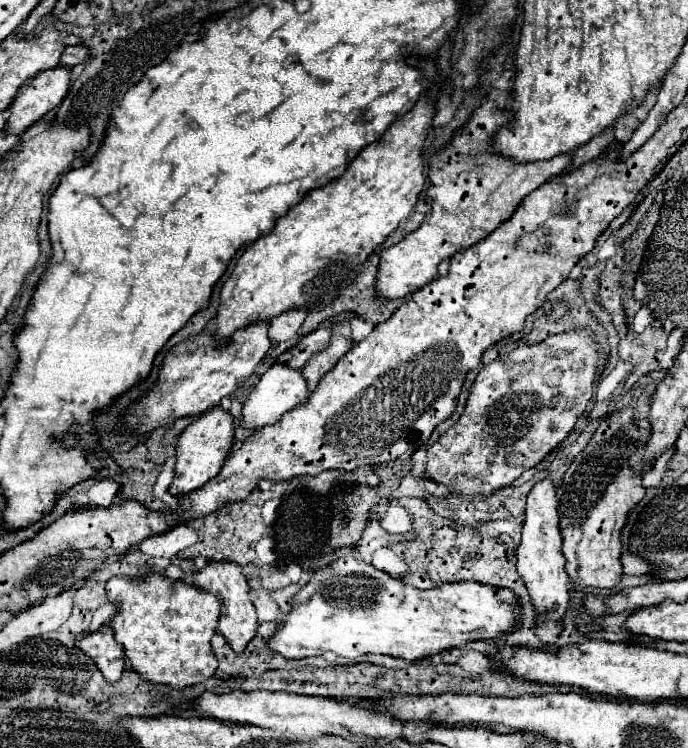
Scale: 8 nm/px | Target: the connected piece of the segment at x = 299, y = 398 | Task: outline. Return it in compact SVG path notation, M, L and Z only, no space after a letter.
M274 364L262 378L260 382L254 386L254 390L248 394L244 408L242 408L242 416L240 416L240 426L248 428L248 430L258 430L260 426L268 426L280 420L280 416L288 410L292 410L298 404L304 404L308 398L308 388L306 388L306 380L302 378L300 370L290 370L286 364Z

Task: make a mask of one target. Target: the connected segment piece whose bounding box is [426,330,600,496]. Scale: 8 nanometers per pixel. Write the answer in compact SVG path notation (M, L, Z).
M576 330L576 332L568 332L568 334L558 334L558 336L550 336L548 340L544 340L542 344L534 344L534 346L522 346L516 348L508 354L502 354L500 358L496 358L494 362L490 362L476 378L470 398L466 402L464 414L460 416L460 420L438 438L438 442L434 446L428 448L428 460L426 460L426 474L432 476L434 482L448 486L454 494L462 494L462 496L492 496L494 492L498 492L500 488L506 488L512 480L516 480L522 472L534 468L538 462L542 462L574 428L576 420L584 414L588 400L592 398L592 390L594 390L594 376L596 376L596 368L598 368L598 354L596 354L596 342L594 342L594 334L590 330Z

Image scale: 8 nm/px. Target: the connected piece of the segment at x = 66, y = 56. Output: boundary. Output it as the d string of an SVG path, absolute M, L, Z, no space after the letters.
M80 44L80 46L68 46L64 50L64 54L62 54L62 64L72 68L76 64L88 62L88 58L90 58L90 52L88 52L88 48L84 44Z

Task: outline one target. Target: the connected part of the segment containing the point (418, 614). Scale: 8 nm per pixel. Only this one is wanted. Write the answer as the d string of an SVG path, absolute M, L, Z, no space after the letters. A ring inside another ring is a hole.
M332 564L318 570L294 596L294 606L272 636L270 648L284 658L334 652L348 660L364 654L388 654L414 662L468 642L500 640L520 624L520 614L520 602L508 588L466 580L418 590L372 566L366 576L356 572L340 576Z

